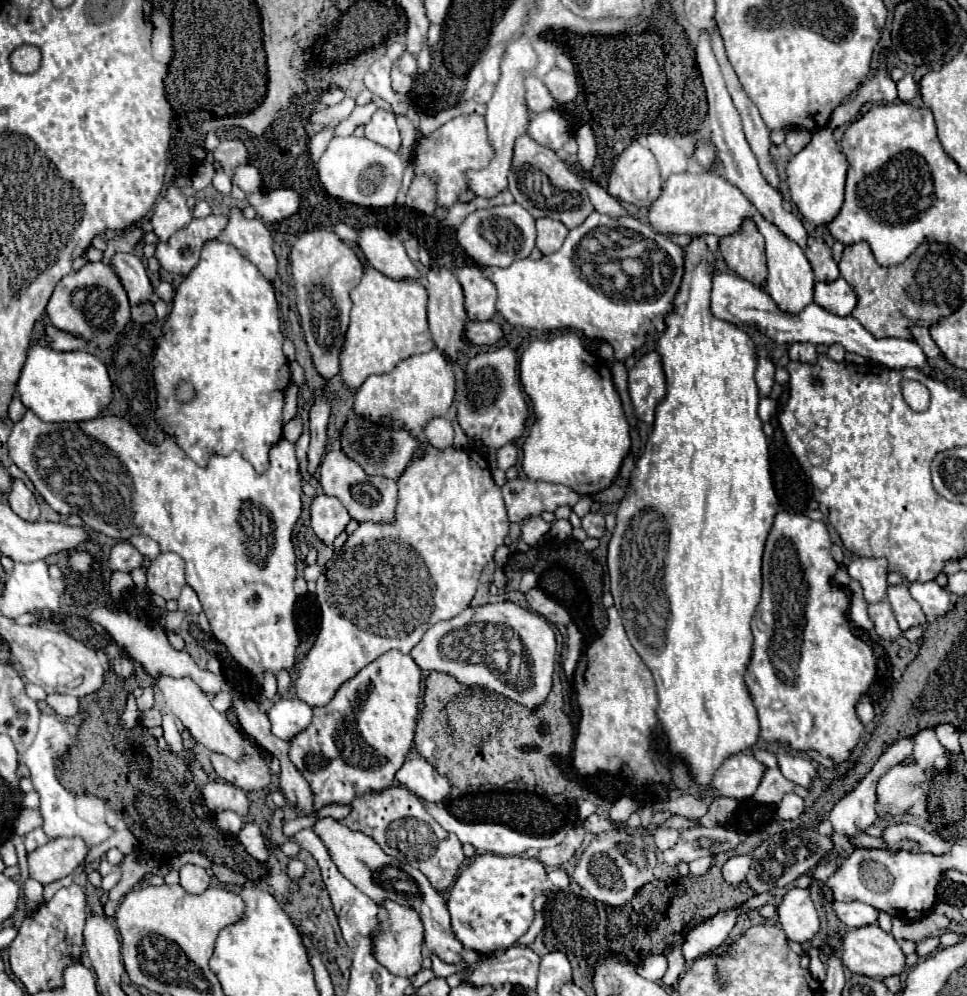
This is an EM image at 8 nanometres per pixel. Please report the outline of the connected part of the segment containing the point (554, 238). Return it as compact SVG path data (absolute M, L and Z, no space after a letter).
M539 217L537 219L537 249L543 255L555 253L555 249L559 249L567 233L569 229L561 221L551 217Z

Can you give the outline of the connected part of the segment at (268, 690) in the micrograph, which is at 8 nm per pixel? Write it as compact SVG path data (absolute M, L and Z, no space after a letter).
M265 671L263 673L263 691L265 691L265 695L269 699L273 699L275 693L277 693L277 681L275 681L275 677L273 677L271 671Z

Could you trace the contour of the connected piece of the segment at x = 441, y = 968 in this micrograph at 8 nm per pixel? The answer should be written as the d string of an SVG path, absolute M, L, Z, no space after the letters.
M429 953L429 959L433 961L433 971L435 971L437 977L447 977L447 975L453 975L453 973L459 973L459 971L465 971L465 969L467 969L467 961L459 961L459 963L455 963L455 965L451 965L451 963L441 961L441 959L439 959L437 955L433 955L433 953Z

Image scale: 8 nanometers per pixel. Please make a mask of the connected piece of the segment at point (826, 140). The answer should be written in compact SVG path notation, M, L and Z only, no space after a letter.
M829 127L819 129L819 133L813 133L811 143L787 163L787 183L791 199L797 205L799 213L815 227L831 223L841 211L845 173L847 173L847 159L843 157L839 145L835 143Z

